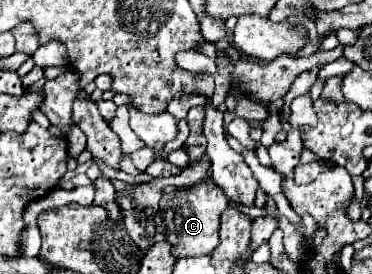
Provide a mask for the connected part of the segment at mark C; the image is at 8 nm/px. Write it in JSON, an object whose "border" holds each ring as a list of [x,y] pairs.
{"border":[[[203,180],[189,188],[179,188],[179,190],[189,190],[187,196],[193,202],[189,202],[189,206],[185,206],[185,202],[181,202],[181,198],[177,198],[177,192],[165,194],[161,198],[159,212],[153,218],[157,232],[161,232],[165,236],[165,240],[171,242],[173,256],[177,256],[177,258],[209,254],[219,244],[219,216],[227,208],[229,200],[225,198],[223,190],[217,184],[213,184],[211,180]]]}

